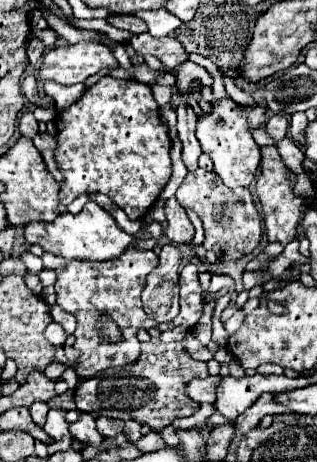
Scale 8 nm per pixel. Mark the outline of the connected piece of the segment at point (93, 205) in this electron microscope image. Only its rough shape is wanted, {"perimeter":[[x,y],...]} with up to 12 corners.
{"perimeter":[[93,200],[27,224],[25,238],[71,260],[113,260],[135,242]]}

